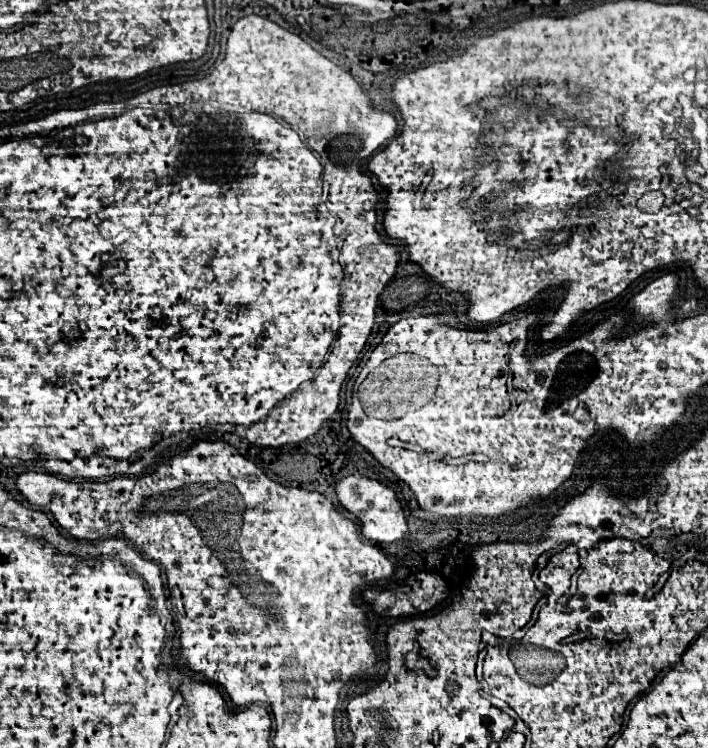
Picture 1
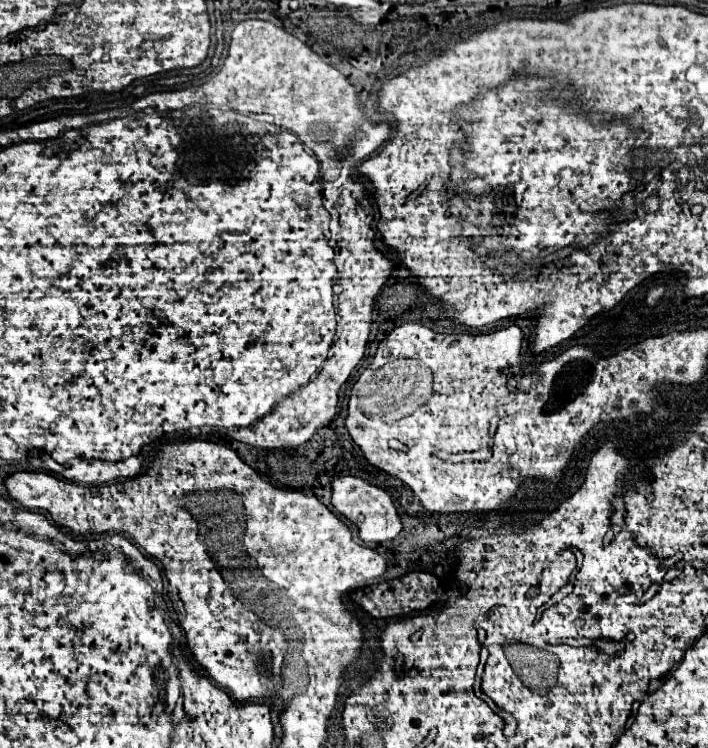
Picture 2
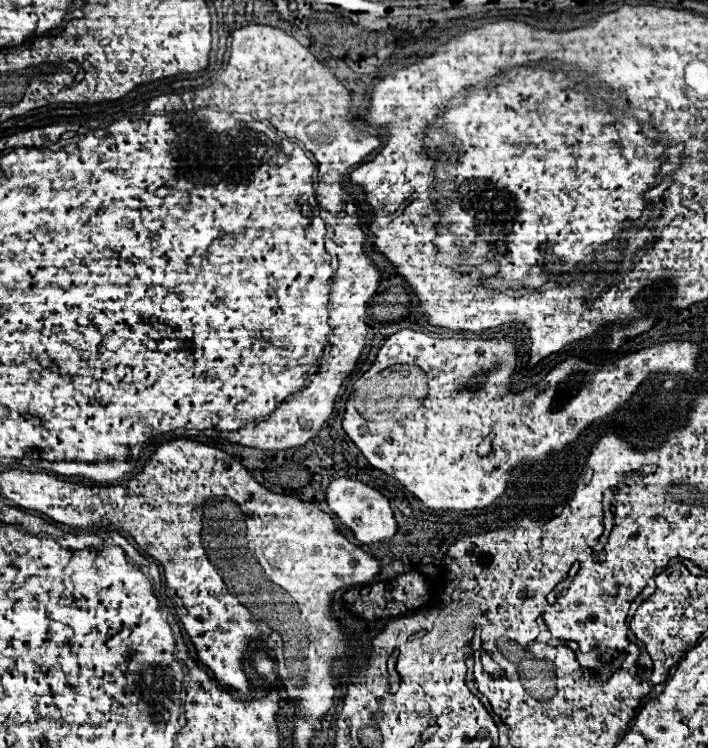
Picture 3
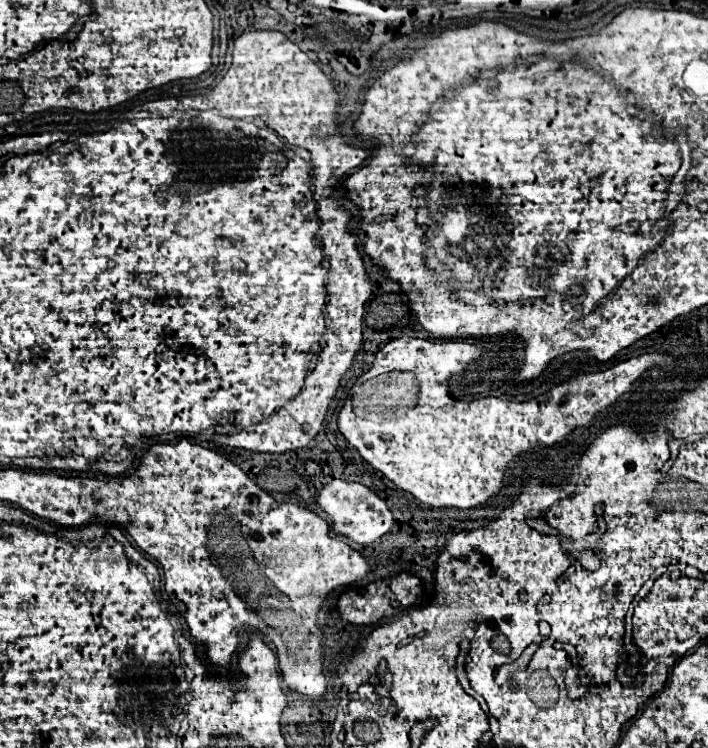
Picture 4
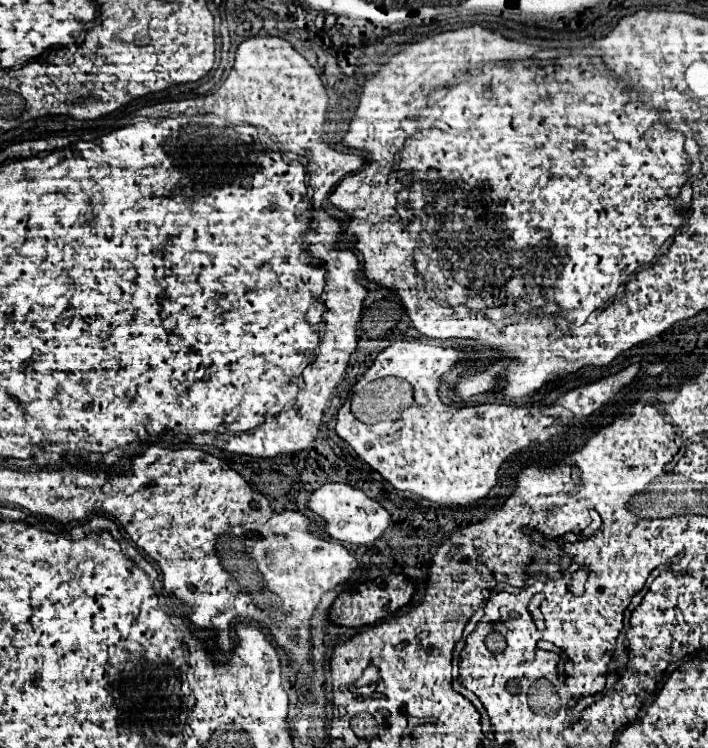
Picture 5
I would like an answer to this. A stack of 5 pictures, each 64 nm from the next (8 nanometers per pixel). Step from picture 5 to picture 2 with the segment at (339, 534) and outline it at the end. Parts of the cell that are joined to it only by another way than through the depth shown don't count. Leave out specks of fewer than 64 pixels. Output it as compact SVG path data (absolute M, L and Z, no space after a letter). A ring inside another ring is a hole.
M354 476L336 478L332 482L332 504L340 514L350 518L358 526L358 536L364 542L376 542L376 544L388 542L402 532L402 522L396 512L392 496L386 490L368 484L362 478L354 478Z

